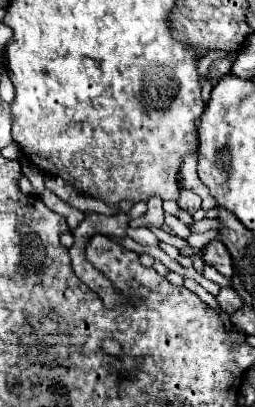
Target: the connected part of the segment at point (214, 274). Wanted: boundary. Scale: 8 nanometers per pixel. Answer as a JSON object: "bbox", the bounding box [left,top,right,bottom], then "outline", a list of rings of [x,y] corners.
{"bbox":[203,265,231,287],"outline":[[[204,265],[203,276],[206,279],[218,284],[220,287],[231,287],[230,278],[219,274],[219,272],[217,272],[217,270],[215,270],[212,266]]]}

